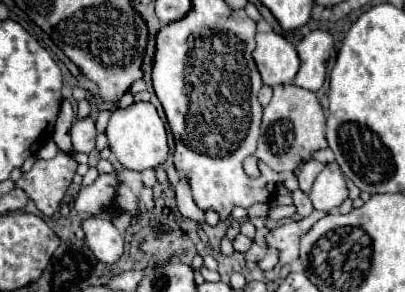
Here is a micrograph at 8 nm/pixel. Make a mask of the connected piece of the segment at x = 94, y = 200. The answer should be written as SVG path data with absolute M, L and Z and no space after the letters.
M117 171L99 175L93 185L81 187L77 199L73 201L73 209L87 215L99 215L99 211L111 211L111 207L115 205L115 191L119 183L121 181Z

